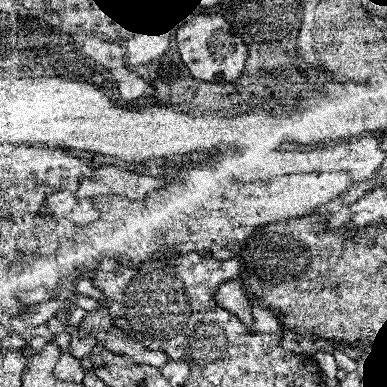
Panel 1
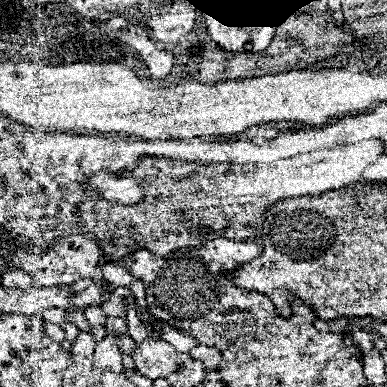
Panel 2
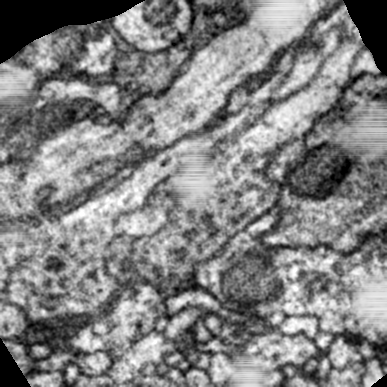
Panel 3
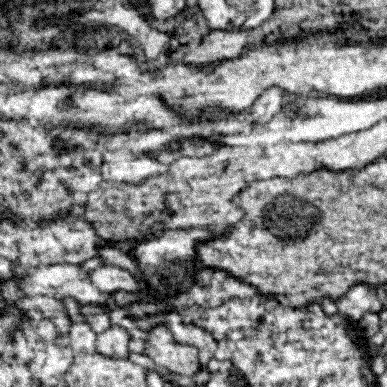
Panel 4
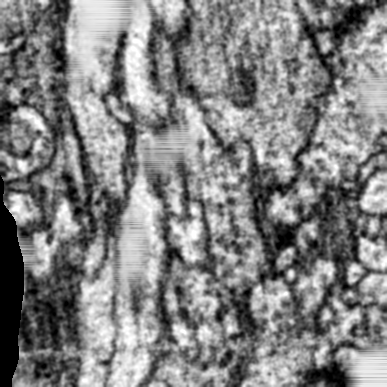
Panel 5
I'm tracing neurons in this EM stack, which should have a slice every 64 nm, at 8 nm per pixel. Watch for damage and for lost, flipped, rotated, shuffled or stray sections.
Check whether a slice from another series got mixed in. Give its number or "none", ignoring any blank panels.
none

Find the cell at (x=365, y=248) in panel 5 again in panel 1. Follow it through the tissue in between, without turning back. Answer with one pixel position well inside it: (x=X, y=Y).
(x=69, y=368)

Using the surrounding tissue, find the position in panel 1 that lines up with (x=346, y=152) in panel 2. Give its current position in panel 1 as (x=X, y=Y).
(x=323, y=177)

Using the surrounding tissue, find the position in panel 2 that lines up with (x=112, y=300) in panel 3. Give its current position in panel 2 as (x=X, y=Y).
(x=57, y=234)

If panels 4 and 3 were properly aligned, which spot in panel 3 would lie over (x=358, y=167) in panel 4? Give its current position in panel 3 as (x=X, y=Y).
(x=347, y=94)

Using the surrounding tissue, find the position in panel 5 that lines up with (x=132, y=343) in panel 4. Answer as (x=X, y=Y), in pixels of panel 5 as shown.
(x=371, y=239)

